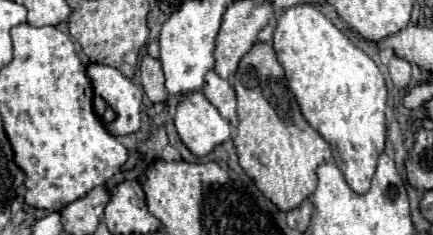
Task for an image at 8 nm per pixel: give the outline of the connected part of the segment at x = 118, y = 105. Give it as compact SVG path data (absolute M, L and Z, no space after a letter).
M89 64L87 76L93 82L95 94L99 94L115 110L115 120L109 124L109 132L113 136L137 132L141 126L143 90L111 66Z

